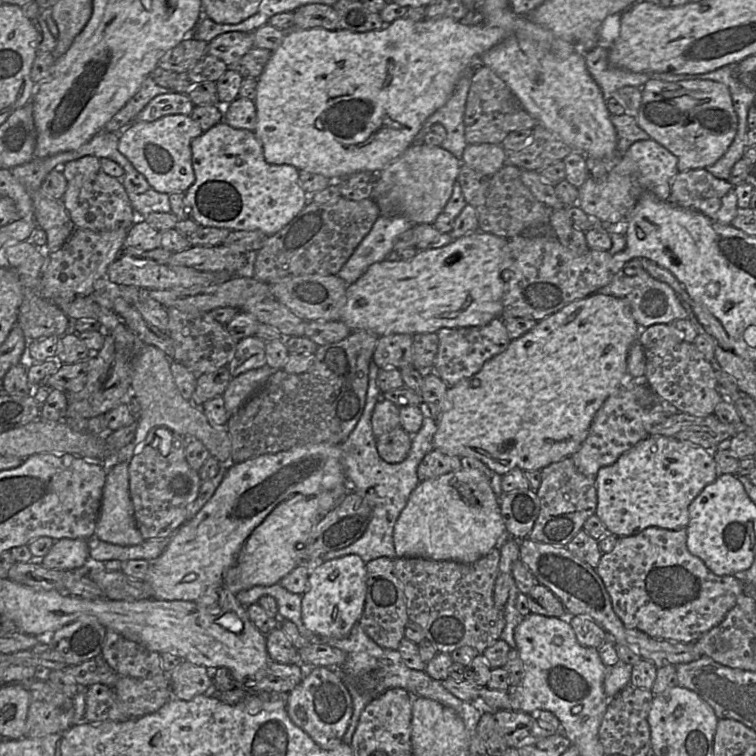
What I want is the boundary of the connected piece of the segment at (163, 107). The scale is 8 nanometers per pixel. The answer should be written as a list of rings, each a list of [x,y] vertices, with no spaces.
[[[165,93],[154,97],[133,122],[152,122],[166,115],[190,115],[195,105],[187,94]]]

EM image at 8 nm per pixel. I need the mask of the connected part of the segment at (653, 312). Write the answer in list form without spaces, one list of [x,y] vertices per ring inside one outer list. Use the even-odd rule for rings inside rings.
[[[642,269],[632,277],[624,274],[615,274],[612,281],[600,288],[596,293],[626,300],[634,320],[642,329],[655,324],[671,324],[675,320],[688,318],[688,314],[675,291],[668,284],[651,277],[645,269]]]

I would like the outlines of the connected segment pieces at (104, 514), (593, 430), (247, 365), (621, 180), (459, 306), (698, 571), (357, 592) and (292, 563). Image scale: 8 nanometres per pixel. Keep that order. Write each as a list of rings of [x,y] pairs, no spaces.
[[[126,462],[108,465],[94,533],[102,541],[122,546],[138,545],[144,541],[134,519],[128,468]]]
[[[626,374],[620,386],[604,401],[596,412],[587,438],[571,457],[579,472],[596,476],[601,467],[613,464],[624,452],[649,436],[652,426],[672,414],[681,413],[661,399],[645,379],[634,379]]]
[[[256,336],[240,340],[227,367],[232,377],[266,365],[265,342]]]
[[[652,138],[637,141],[624,155],[609,165],[607,176],[603,181],[586,179],[578,188],[577,206],[594,222],[616,224],[626,221],[639,197],[645,191],[652,192],[660,200],[669,199],[672,181],[679,172],[677,164],[677,157]]]
[[[478,230],[443,247],[419,250],[410,260],[376,262],[356,282],[348,285],[340,321],[351,331],[365,330],[379,337],[437,333],[441,328],[484,326],[502,316],[505,282],[512,276],[507,243],[506,238]]]
[[[649,527],[636,535],[618,537],[614,548],[602,554],[596,572],[610,595],[614,612],[625,627],[640,630],[654,638],[693,643],[718,625],[734,607],[738,596],[743,593],[742,577],[715,575],[701,559],[688,551],[686,540],[685,528],[669,530]]]
[[[349,554],[321,563],[309,575],[307,589],[302,595],[301,616],[305,627],[323,637],[349,636],[363,613],[366,584],[366,563],[359,555]]]
[[[318,443],[318,444],[304,444],[304,445],[298,445],[289,448],[288,450],[279,451],[277,453],[267,453],[260,455],[258,457],[248,459],[241,463],[236,464],[226,464],[226,474],[216,489],[213,496],[210,498],[210,500],[198,511],[198,513],[195,515],[194,518],[191,520],[188,520],[184,522],[172,535],[171,540],[166,547],[166,549],[163,551],[163,553],[156,558],[153,561],[150,561],[150,567],[147,571],[145,582],[148,583],[152,589],[152,598],[158,599],[158,600],[182,600],[182,601],[197,601],[201,596],[218,596],[223,591],[230,591],[234,595],[236,595],[238,592],[246,589],[250,589],[254,586],[271,586],[274,584],[279,583],[279,581],[285,577],[287,574],[289,574],[294,568],[296,568],[300,564],[305,564],[305,546],[307,544],[307,541],[311,535],[311,532],[313,531],[316,524],[331,510],[333,509],[342,499],[343,497],[348,494],[349,492],[355,492],[354,489],[351,488],[351,485],[349,484],[349,481],[346,477],[344,467],[341,463],[341,445],[340,444],[329,444],[329,443]]]

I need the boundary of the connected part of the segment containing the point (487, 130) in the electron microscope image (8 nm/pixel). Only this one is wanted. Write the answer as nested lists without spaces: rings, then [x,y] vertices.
[[[480,65],[473,73],[463,121],[467,144],[501,145],[510,132],[522,129],[532,130],[537,124],[507,84],[493,70],[484,65]]]

